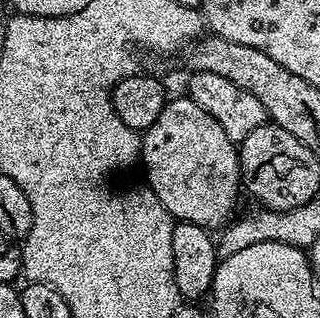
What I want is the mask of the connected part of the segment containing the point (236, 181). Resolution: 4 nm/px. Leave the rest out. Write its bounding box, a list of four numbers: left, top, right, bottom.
[141,95,242,231]

